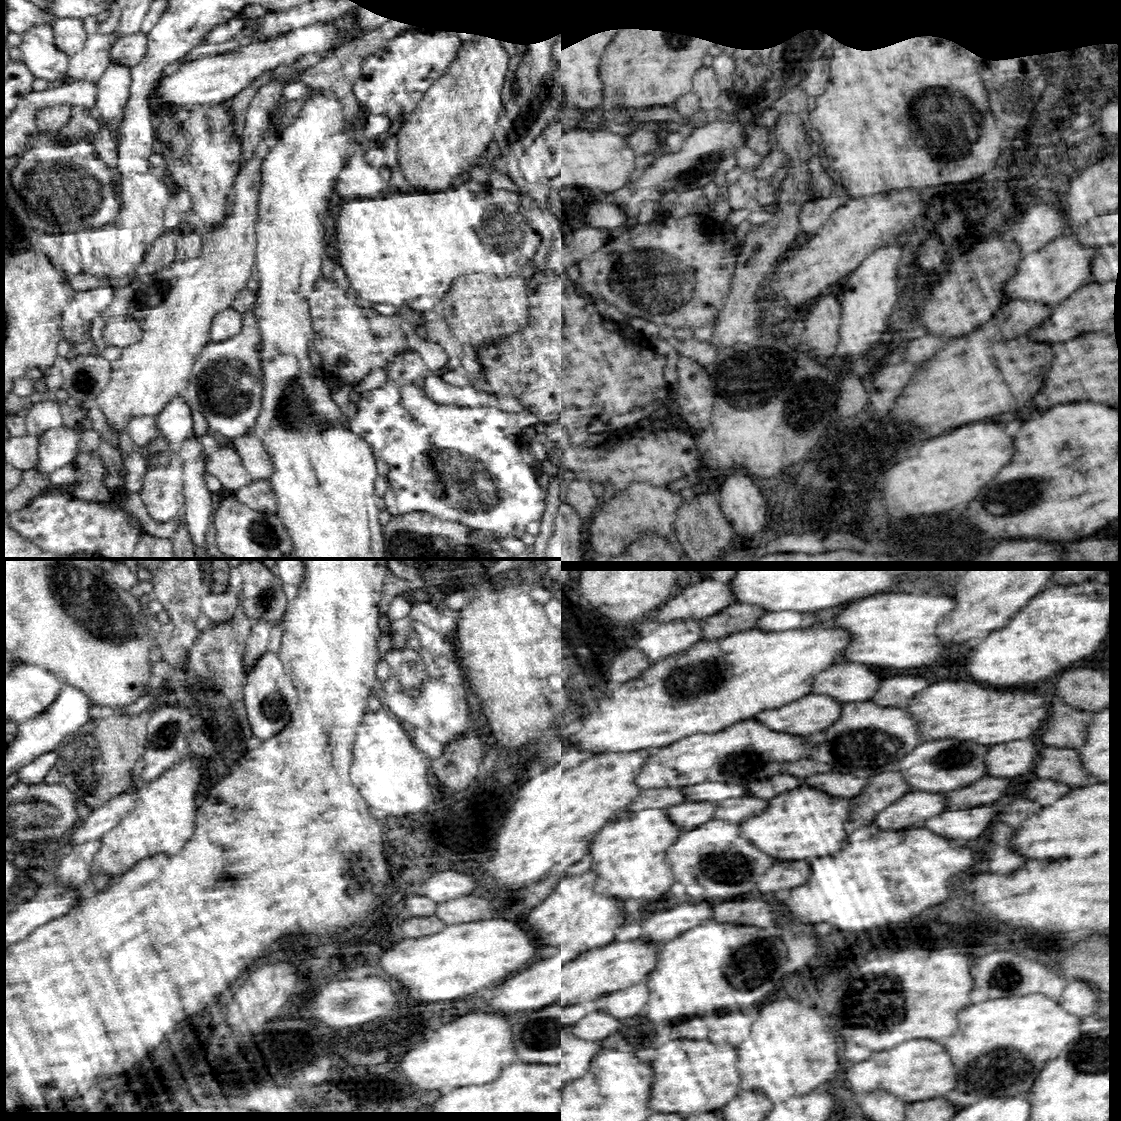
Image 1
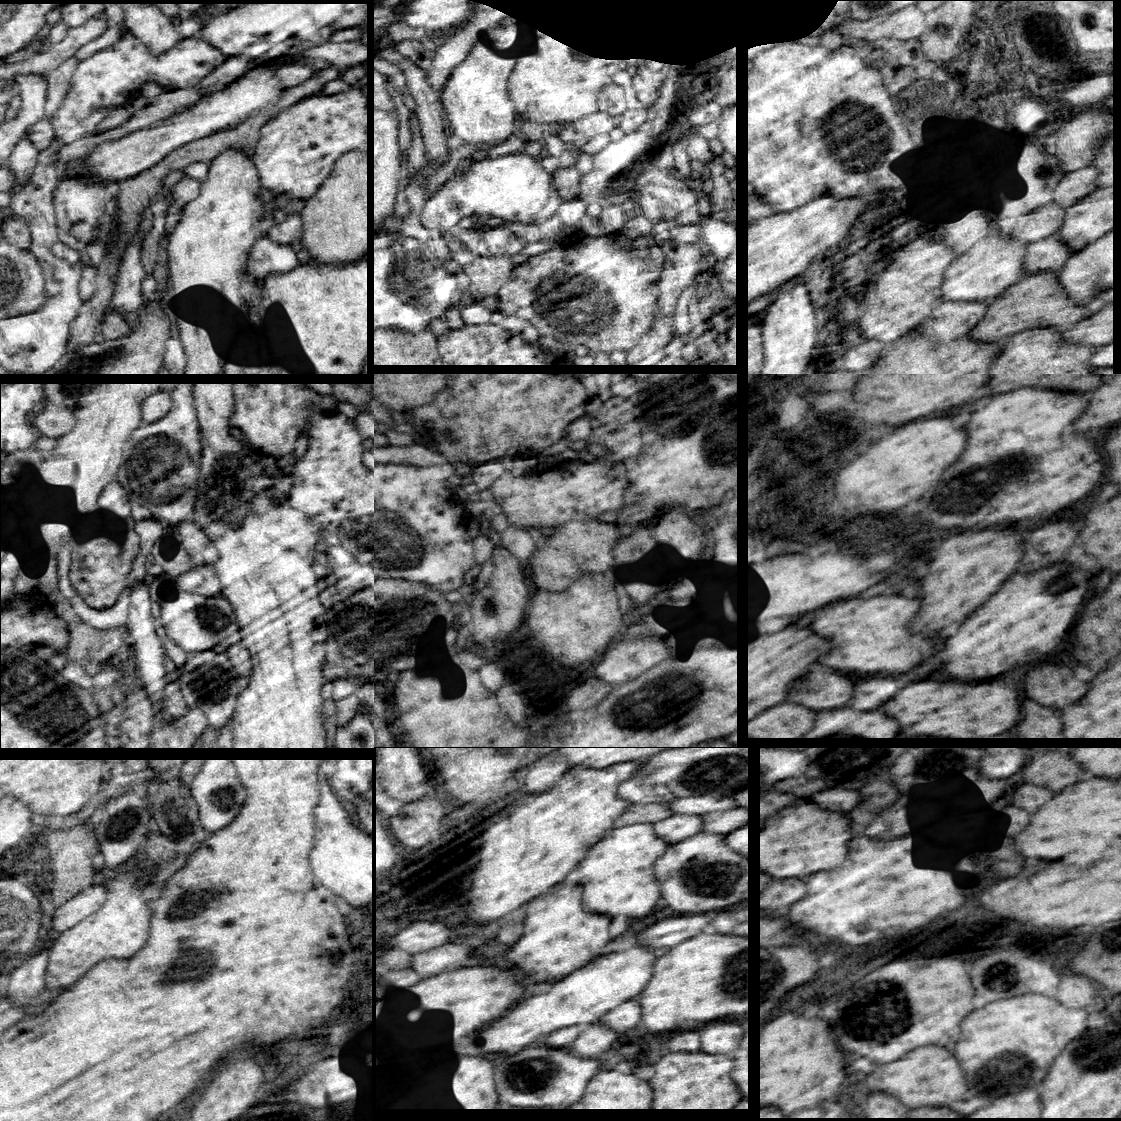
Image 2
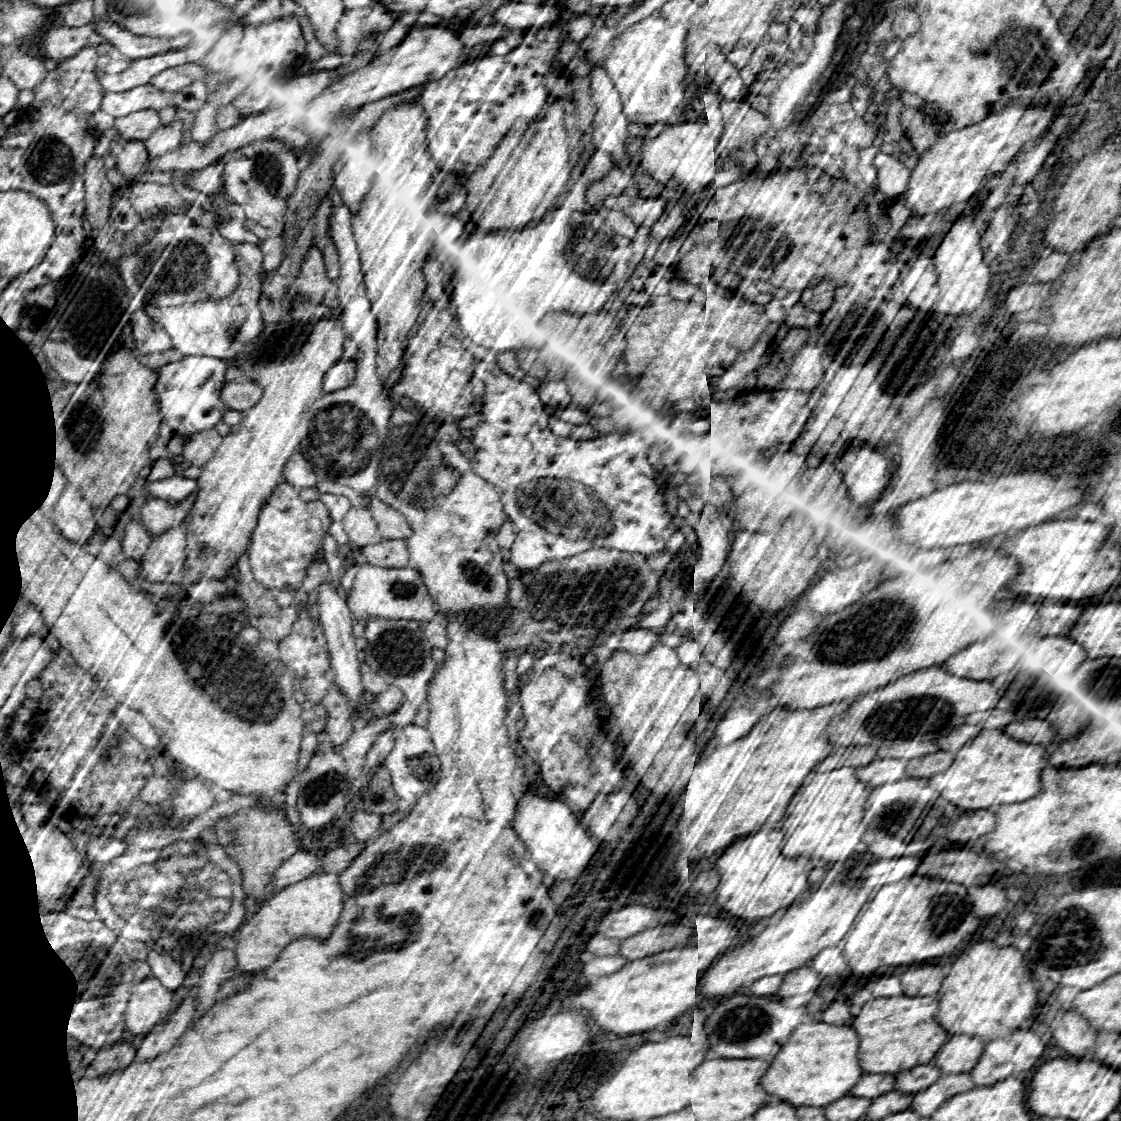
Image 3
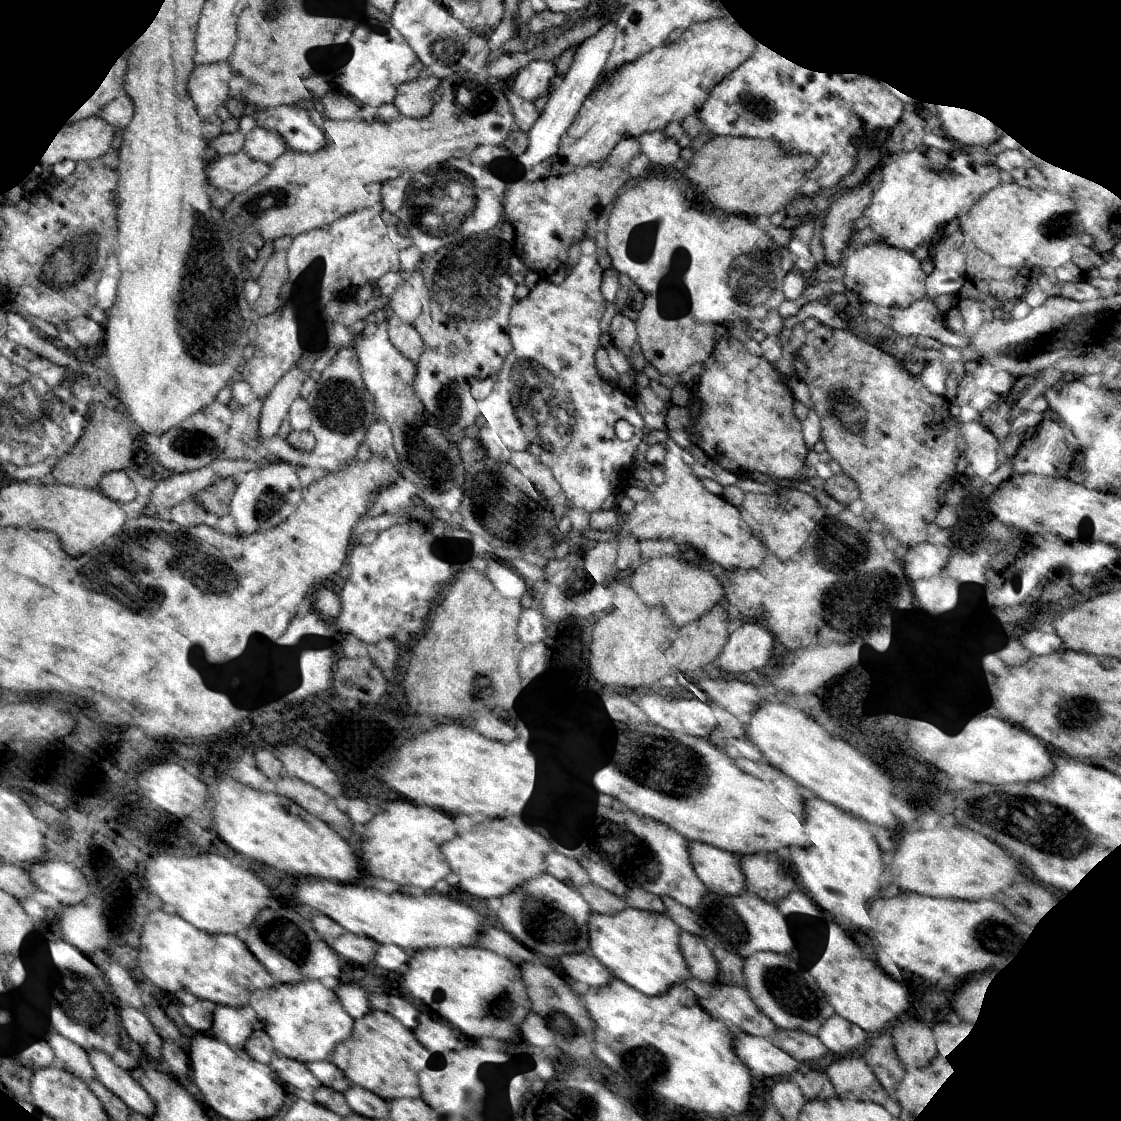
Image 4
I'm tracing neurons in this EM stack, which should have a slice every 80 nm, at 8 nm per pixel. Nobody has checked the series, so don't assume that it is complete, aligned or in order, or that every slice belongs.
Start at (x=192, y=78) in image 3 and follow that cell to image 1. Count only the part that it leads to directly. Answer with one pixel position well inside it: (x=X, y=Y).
(x=83, y=2)

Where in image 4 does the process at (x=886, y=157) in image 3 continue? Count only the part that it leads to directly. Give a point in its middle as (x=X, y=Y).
(x=980, y=444)

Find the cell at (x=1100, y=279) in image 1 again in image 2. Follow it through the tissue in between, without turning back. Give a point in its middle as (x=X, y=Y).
(x=1048, y=255)

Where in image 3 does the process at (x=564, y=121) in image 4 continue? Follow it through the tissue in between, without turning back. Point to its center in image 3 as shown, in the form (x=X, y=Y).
(x=348, y=433)

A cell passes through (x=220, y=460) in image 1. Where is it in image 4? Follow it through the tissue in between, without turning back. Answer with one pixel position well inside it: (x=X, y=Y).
(x=406, y=302)

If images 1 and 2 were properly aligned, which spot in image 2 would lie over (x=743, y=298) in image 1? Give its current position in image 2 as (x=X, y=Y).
(x=663, y=313)

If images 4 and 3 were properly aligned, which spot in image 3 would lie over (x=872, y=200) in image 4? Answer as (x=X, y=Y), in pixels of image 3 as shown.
(x=622, y=114)

